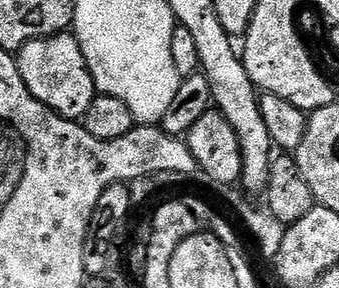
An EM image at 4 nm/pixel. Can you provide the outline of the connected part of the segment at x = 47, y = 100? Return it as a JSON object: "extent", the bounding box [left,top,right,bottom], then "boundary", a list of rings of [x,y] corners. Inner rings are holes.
{"extent":[16,34,95,121],"boundary":[[[72,34],[48,36],[32,40],[16,53],[17,69],[31,94],[43,106],[68,120],[80,121],[95,95],[91,70],[83,58],[83,50]]]}

